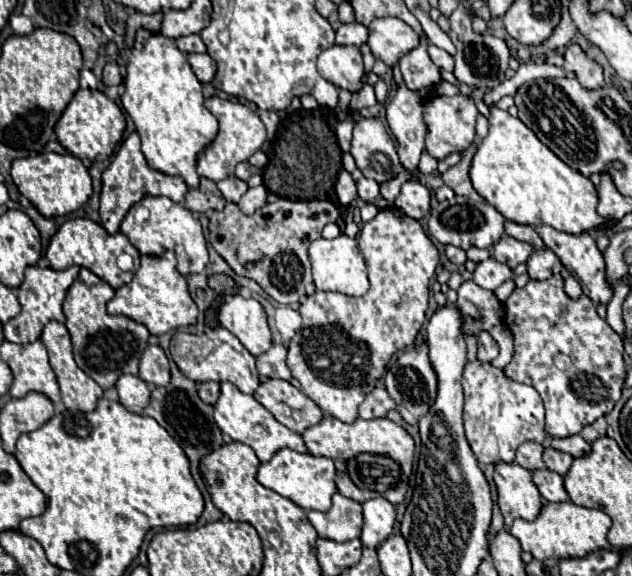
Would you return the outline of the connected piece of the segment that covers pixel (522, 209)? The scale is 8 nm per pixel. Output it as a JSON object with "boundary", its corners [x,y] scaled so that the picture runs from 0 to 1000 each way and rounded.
{"boundary":[[[783,182],[774,186],[774,231],[748,269],[742,307],[752,332],[805,384],[828,391],[872,391],[894,405],[970,391],[941,366],[945,332],[938,318],[894,286],[821,203],[809,203]]]}

